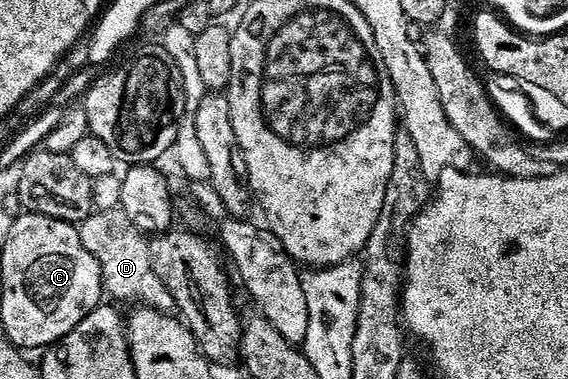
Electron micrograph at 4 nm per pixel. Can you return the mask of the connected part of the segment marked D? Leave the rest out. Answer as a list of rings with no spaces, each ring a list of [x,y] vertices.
[[[121,206],[111,210],[94,210],[77,223],[77,227],[80,244],[84,244],[84,248],[96,256],[96,264],[100,264],[102,288],[109,297],[111,294],[122,302],[151,306],[167,312],[175,309],[170,290],[164,288],[160,276],[154,274],[147,235],[138,230],[132,220],[128,220]]]

